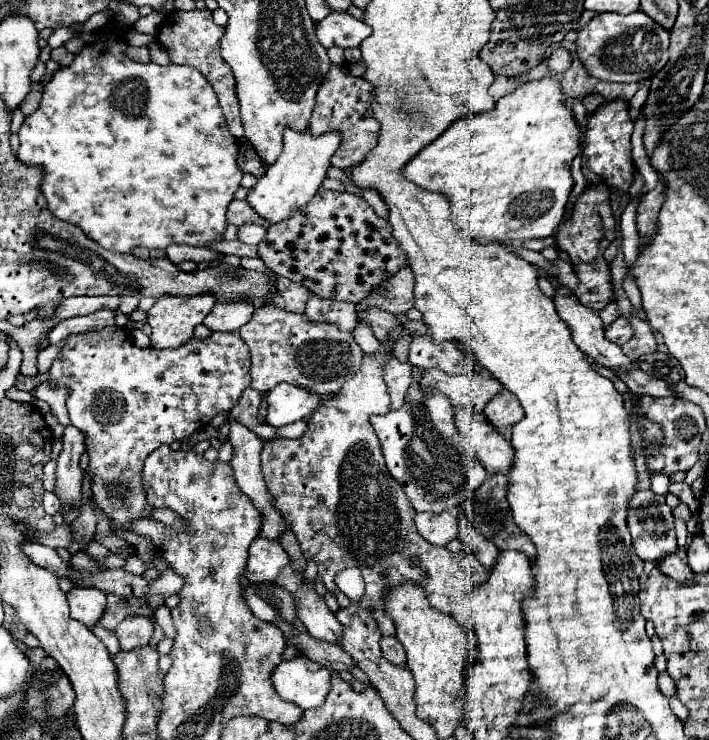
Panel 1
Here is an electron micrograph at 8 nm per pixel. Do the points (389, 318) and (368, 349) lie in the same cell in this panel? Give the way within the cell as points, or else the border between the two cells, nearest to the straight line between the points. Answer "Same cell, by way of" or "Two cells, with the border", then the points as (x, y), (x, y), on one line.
Two cells, with the border (358, 320), (368, 322), (368, 324), (372, 327), (373, 333), (375, 334), (375, 337), (377, 337), (378, 342), (383, 343)

